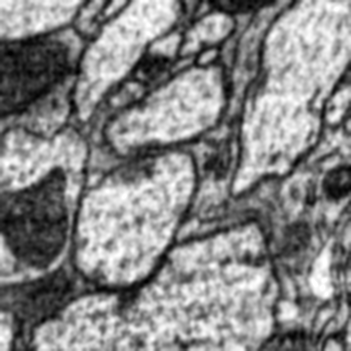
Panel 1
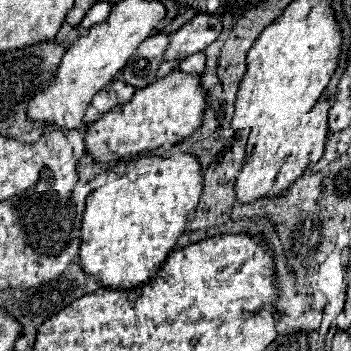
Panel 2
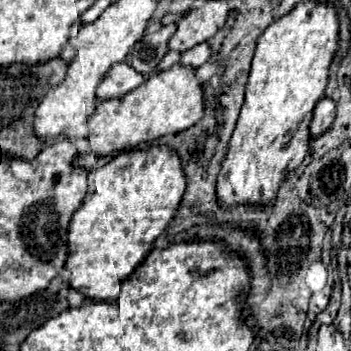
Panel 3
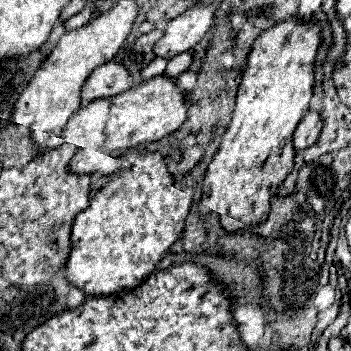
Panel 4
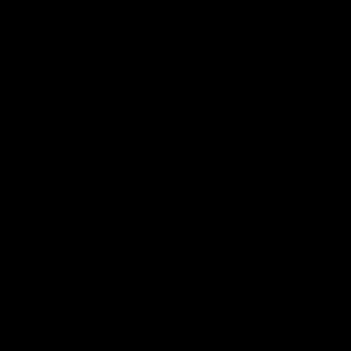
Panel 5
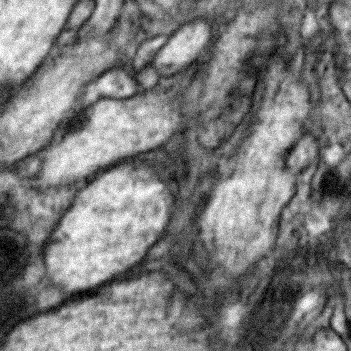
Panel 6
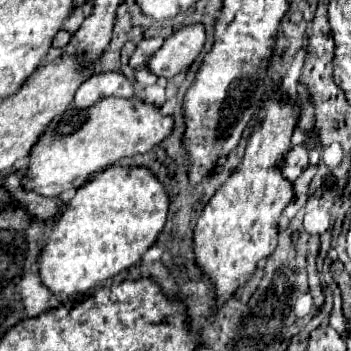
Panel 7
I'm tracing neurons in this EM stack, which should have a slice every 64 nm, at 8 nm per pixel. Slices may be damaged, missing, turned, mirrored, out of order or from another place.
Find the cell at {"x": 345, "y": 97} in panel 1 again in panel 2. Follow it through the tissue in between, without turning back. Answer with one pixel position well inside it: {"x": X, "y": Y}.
{"x": 341, "y": 115}

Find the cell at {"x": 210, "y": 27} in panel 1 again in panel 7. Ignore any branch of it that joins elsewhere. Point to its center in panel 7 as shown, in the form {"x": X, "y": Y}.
{"x": 180, "y": 52}

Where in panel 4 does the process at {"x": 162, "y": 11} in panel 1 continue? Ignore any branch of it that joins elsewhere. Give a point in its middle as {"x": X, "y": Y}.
{"x": 55, "y": 95}

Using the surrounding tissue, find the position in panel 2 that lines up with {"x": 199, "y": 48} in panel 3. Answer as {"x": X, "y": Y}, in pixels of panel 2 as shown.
{"x": 190, "y": 60}

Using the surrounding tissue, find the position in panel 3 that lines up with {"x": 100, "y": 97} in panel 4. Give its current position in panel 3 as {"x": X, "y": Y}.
{"x": 108, "y": 93}

